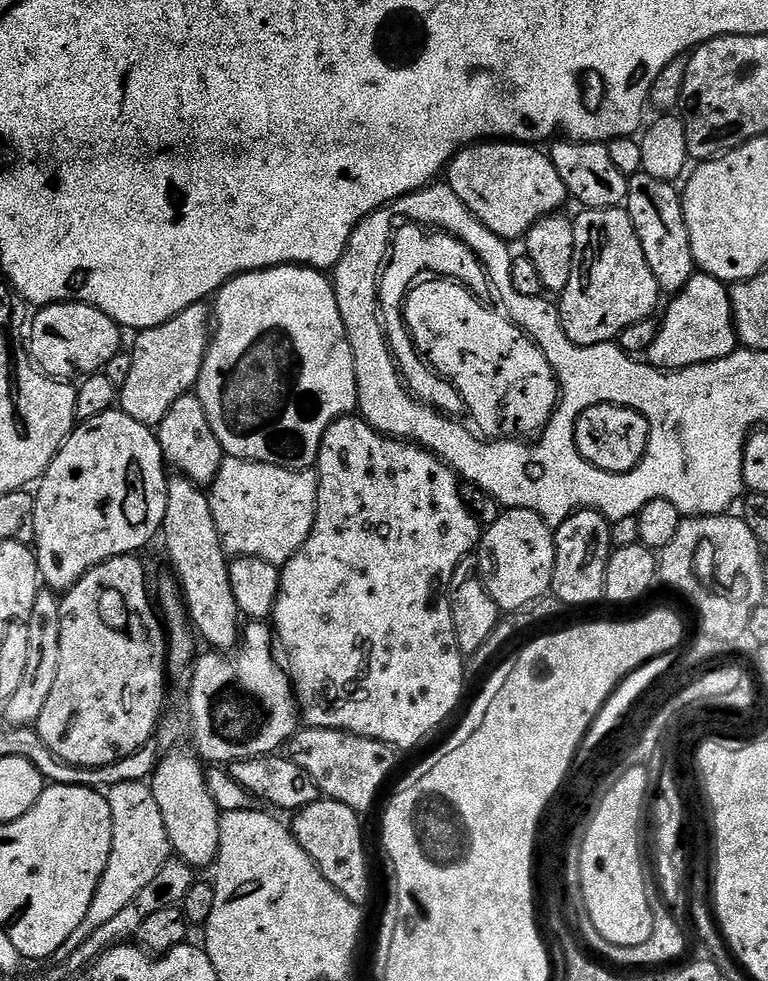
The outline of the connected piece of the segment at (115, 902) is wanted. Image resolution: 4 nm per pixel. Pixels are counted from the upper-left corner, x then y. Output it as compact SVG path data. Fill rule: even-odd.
M122 782L118 786L107 789L106 795L112 819L110 862L106 862L102 882L98 882L98 890L94 890L94 902L90 902L90 910L86 910L86 918L82 918L82 923L78 925L76 936L80 938L98 930L98 926L110 922L110 918L115 918L129 902L134 902L136 895L158 875L158 870L162 870L164 863L173 855L172 844L166 834L166 822L162 822L162 810L158 810L158 802L154 802L154 794L147 783Z

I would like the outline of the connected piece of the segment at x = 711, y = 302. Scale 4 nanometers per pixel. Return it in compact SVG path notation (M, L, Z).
M697 271L686 286L671 297L664 317L659 317L658 338L646 354L647 363L661 370L679 370L714 362L737 351L736 327L732 322L729 285L723 280Z

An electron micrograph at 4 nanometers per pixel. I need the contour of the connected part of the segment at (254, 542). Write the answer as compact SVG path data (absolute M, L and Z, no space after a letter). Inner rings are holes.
M225 459L208 492L210 510L214 510L214 526L218 526L220 541L229 557L249 556L262 558L271 564L282 566L306 542L314 526L318 506L318 482L315 471L295 472L273 464L259 464L256 460Z

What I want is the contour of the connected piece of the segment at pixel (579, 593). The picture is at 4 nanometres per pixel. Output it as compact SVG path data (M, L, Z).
M579 508L566 522L555 529L556 561L552 575L551 595L564 604L596 604L604 600L606 566L612 555L612 526L601 512L593 508Z

